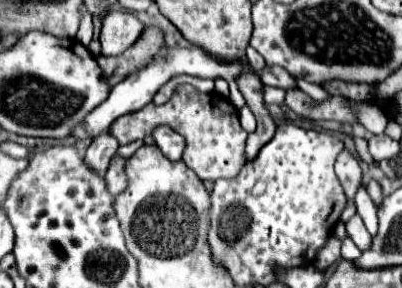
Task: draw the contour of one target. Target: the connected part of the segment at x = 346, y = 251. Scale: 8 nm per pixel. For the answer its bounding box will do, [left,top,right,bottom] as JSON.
[341,235,361,259]

